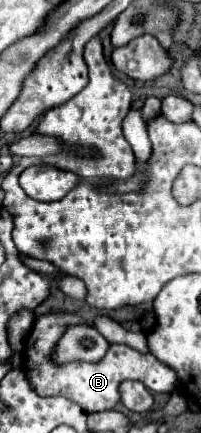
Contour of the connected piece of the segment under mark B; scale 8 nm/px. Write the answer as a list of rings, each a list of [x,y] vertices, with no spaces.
[[[59,312],[59,314],[43,314],[35,320],[31,334],[27,336],[21,352],[21,370],[25,372],[31,388],[39,396],[65,396],[71,402],[77,402],[83,412],[103,412],[113,410],[119,404],[119,384],[123,380],[139,380],[143,382],[151,392],[163,392],[171,394],[177,384],[177,374],[159,362],[153,354],[141,354],[129,346],[115,344],[107,350],[107,354],[99,362],[65,362],[57,364],[53,360],[53,350],[59,342],[59,338],[65,334],[70,325],[83,324],[81,314],[77,312]]]

